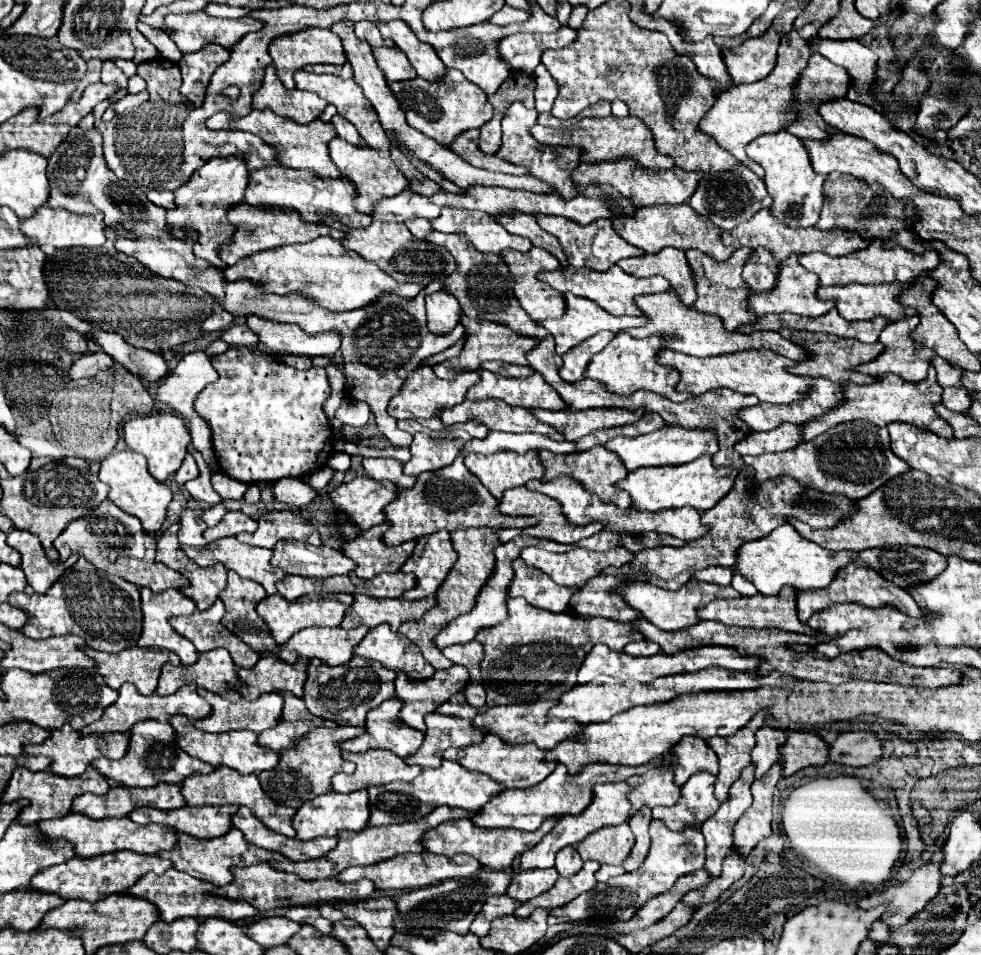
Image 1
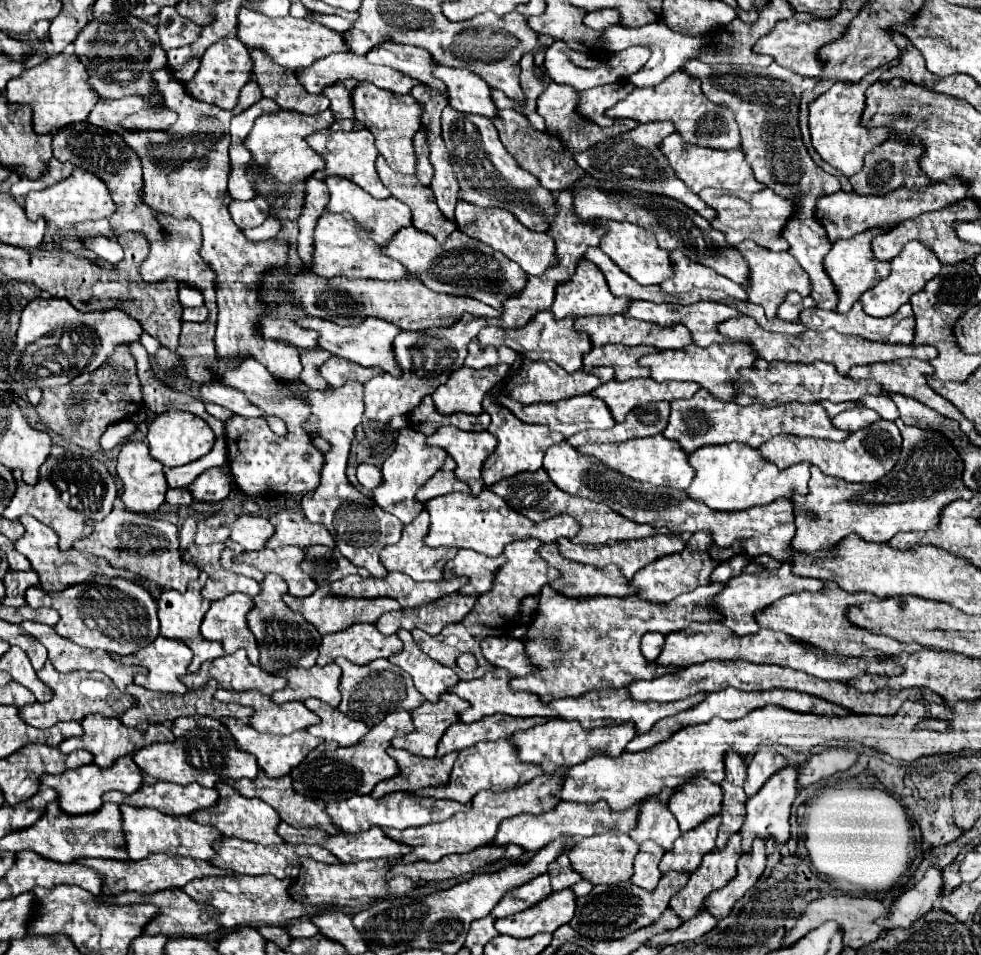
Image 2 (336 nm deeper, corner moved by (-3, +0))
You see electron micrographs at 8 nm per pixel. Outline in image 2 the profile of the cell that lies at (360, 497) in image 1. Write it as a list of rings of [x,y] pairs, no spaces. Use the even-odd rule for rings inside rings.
[[[410,427],[400,429],[394,451],[384,459],[382,485],[378,485],[372,491],[374,503],[380,505],[384,511],[396,515],[402,523],[410,523],[424,509],[424,505],[416,499],[416,493],[442,467],[444,459],[446,459],[446,451],[426,445],[426,437],[422,433],[418,433],[418,431],[410,429]]]

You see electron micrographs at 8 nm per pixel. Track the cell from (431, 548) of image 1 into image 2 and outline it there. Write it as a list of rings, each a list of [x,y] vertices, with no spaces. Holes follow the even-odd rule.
[[[458,549],[456,557],[450,559],[444,565],[444,577],[466,577],[468,583],[460,587],[462,595],[482,595],[490,589],[494,571],[498,571],[504,565],[506,557],[486,557],[480,553],[474,553],[470,549]]]

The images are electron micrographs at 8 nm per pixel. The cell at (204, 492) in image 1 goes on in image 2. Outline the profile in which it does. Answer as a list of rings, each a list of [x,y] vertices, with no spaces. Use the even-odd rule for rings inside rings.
[[[168,489],[166,495],[168,495],[166,501],[172,503],[172,505],[192,505],[194,503],[188,489]]]

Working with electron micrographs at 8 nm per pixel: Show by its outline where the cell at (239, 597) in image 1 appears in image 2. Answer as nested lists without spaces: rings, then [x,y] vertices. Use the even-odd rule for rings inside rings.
[[[266,575],[262,581],[262,589],[258,597],[254,597],[254,607],[250,609],[246,621],[250,631],[256,637],[258,651],[260,651],[260,667],[268,673],[280,671],[280,669],[290,669],[290,667],[312,667],[318,657],[318,641],[320,633],[312,629],[308,621],[304,621],[298,613],[286,607],[282,601],[282,595],[286,593],[286,583],[282,581],[280,575]]]

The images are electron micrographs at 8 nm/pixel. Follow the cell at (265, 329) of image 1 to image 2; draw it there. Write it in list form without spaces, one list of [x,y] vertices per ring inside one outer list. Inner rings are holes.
[[[302,315],[296,319],[296,323],[304,329],[312,329],[316,331],[318,337],[318,347],[330,351],[332,355],[344,357],[348,361],[354,361],[362,367],[380,367],[382,371],[388,371],[390,375],[400,375],[400,369],[394,361],[392,355],[392,341],[394,337],[400,333],[400,329],[396,325],[390,325],[388,321],[382,321],[378,317],[364,317],[358,325],[350,325],[350,327],[340,327],[332,321],[326,319],[318,319],[318,317],[310,317],[310,315]]]

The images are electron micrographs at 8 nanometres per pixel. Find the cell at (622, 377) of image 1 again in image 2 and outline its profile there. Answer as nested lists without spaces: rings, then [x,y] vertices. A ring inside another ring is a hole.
[[[714,343],[710,347],[688,345],[684,349],[664,349],[654,355],[644,355],[638,363],[650,369],[650,377],[658,383],[662,381],[692,381],[708,389],[714,399],[732,401],[734,389],[728,385],[738,379],[738,369],[752,365],[756,359],[754,351],[746,343]]]

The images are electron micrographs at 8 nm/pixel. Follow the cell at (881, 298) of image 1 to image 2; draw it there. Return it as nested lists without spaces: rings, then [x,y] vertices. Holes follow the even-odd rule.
[[[912,241],[910,245],[906,245],[906,249],[902,249],[902,253],[898,257],[890,259],[890,267],[892,267],[890,275],[860,297],[862,309],[872,317],[888,317],[888,315],[896,313],[900,309],[900,305],[908,303],[912,295],[916,295],[924,289],[928,279],[938,275],[942,265],[940,265],[938,257],[934,257],[934,253],[930,253],[930,249],[926,245]]]

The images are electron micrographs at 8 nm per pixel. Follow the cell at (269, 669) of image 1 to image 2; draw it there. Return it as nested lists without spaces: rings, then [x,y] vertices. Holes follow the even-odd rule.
[[[328,663],[324,667],[310,667],[310,669],[288,669],[286,673],[288,685],[272,695],[274,703],[286,701],[304,701],[306,697],[316,697],[330,707],[340,703],[338,681],[340,681],[340,667],[336,663]]]

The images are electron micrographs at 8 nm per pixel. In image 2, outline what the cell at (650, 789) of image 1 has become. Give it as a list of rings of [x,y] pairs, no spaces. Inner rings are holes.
[[[646,797],[638,809],[638,823],[628,835],[636,843],[652,839],[662,849],[670,849],[670,845],[678,839],[680,829],[670,809],[658,797]]]

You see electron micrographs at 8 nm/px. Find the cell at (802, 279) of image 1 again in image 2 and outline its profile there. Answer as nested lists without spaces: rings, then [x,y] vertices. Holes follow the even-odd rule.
[[[868,229],[866,233],[858,233],[852,239],[840,239],[832,245],[830,253],[824,257],[826,275],[830,277],[830,281],[836,289],[836,295],[838,295],[836,313],[848,313],[850,307],[860,299],[860,295],[864,291],[874,287],[878,281],[882,281],[886,277],[886,273],[890,273],[890,265],[878,261],[870,249],[872,237],[880,235],[880,233],[882,233],[882,229]]]

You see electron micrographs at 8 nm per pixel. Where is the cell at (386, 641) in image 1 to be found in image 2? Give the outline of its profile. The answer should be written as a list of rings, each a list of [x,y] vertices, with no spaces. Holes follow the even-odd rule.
[[[398,631],[398,637],[404,643],[402,653],[394,653],[388,657],[390,663],[402,667],[414,681],[416,691],[426,701],[438,701],[442,693],[446,693],[452,685],[456,685],[460,679],[452,669],[446,669],[444,665],[438,665],[436,661],[430,661],[430,657],[424,657],[420,653],[418,643],[412,639],[410,631]]]

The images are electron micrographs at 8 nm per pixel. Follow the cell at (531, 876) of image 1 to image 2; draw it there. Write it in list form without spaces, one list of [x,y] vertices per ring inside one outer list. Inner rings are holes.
[[[544,873],[536,879],[532,879],[530,883],[524,883],[522,887],[512,889],[510,893],[506,893],[506,897],[502,897],[502,901],[494,907],[492,915],[494,917],[508,917],[508,915],[520,913],[520,911],[536,905],[538,901],[542,901],[550,893],[552,893],[550,877]]]

